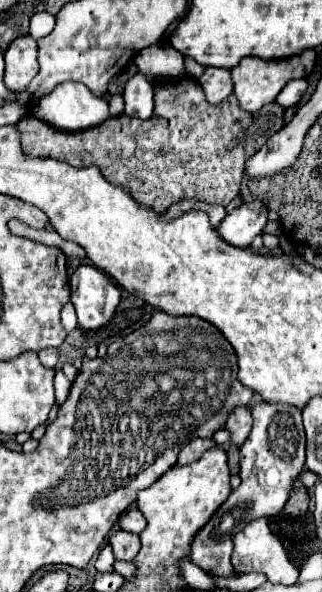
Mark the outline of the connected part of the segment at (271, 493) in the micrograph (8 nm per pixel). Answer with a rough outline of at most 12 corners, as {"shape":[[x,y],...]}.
{"shape":[[261,402],[241,486],[191,540],[191,562],[231,576],[231,538],[275,516],[305,466],[301,410]]}

